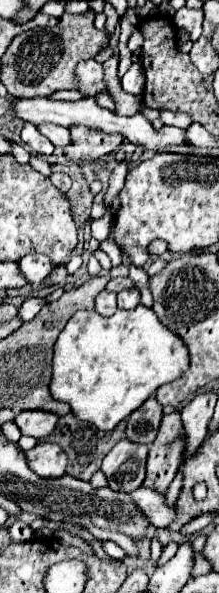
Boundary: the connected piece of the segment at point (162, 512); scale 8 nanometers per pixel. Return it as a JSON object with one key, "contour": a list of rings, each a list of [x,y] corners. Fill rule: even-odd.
{"contour":[[[140,487],[138,491],[130,493],[130,499],[154,527],[166,527],[170,519],[174,519],[176,507],[166,507],[164,495],[154,495],[154,491],[146,491],[146,487]]]}

